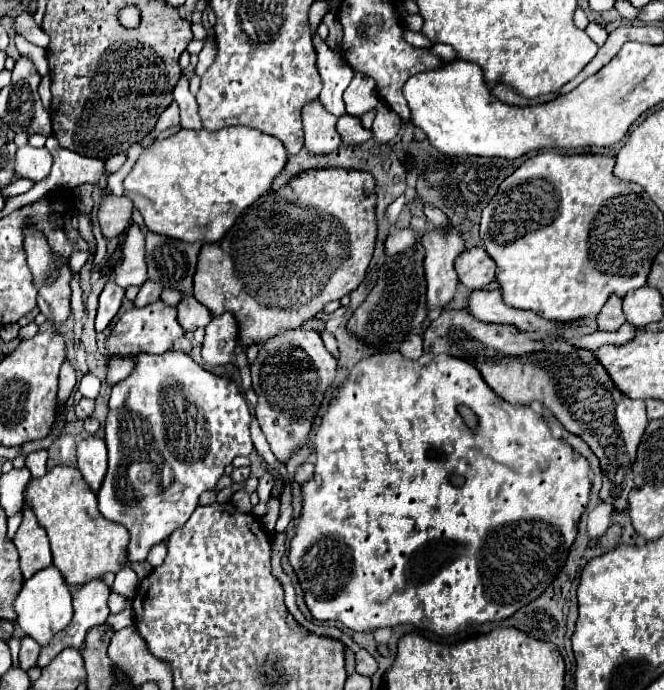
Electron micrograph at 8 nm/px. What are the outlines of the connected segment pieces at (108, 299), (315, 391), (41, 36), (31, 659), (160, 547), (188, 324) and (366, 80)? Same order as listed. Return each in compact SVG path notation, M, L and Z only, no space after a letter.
M109 281L109 283L105 285L103 293L99 295L99 309L97 309L97 321L95 321L97 331L105 331L105 329L109 327L111 319L113 319L113 317L117 315L117 311L119 311L119 305L121 305L123 295L125 295L125 291L123 291L117 283Z
M299 327L279 331L273 339L267 339L261 345L255 361L251 363L253 389L257 391L255 415L279 461L287 463L291 451L305 443L323 393L335 379L335 371L337 359L325 349L319 333L313 329Z
M21 13L15 21L13 21L15 31L19 31L29 43L47 49L49 45L49 35L45 35L35 23L33 23L33 15L31 13Z
M23 637L21 653L19 653L19 667L23 671L27 671L29 667L33 667L37 663L37 655L39 655L39 643L33 641L31 637Z
M157 543L157 545L149 551L147 561L149 561L153 567L157 567L157 565L161 565L161 563L163 563L165 555L167 555L167 547L165 547L165 543Z
M185 295L177 305L177 321L187 331L193 333L197 327L205 327L213 315L205 305L201 305L193 295Z
M355 73L349 87L345 89L343 99L345 99L347 113L353 117L361 117L363 113L371 111L379 101L375 91L375 81L371 77Z

